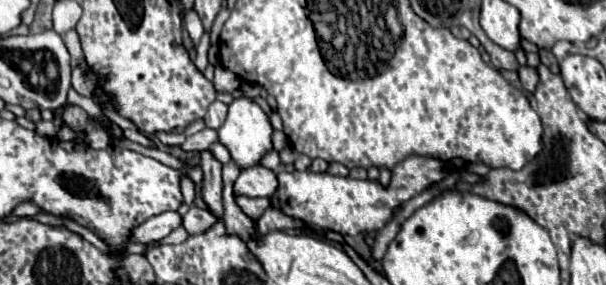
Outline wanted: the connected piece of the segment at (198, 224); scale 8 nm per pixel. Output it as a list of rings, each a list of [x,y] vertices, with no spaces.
[[[191,205],[191,209],[183,215],[183,227],[185,227],[191,235],[205,233],[205,231],[209,231],[215,223],[217,223],[217,217],[215,217],[209,209],[201,209],[201,207],[195,207],[195,205]]]

